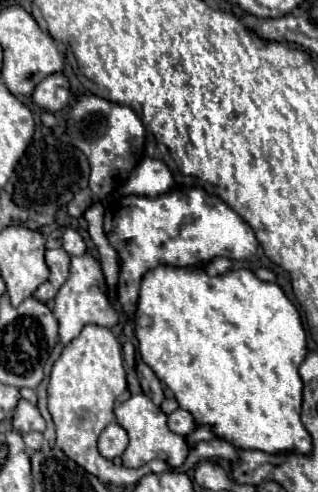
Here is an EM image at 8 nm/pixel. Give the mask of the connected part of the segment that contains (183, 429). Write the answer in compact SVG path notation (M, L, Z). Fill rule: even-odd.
M177 409L177 411L173 411L169 415L169 429L179 433L179 435L183 435L183 437L191 435L197 427L199 425L197 425L195 417L189 411L185 411L185 409Z

